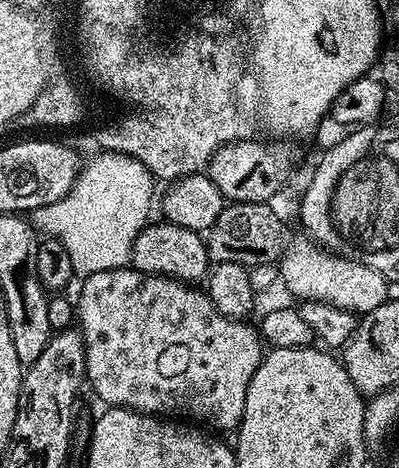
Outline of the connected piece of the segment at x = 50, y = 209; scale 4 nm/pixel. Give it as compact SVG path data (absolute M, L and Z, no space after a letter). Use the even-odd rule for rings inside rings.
M97 153L81 168L76 176L74 187L58 203L50 203L46 207L35 210L34 225L41 234L58 240L66 251L70 251L72 272L83 279L98 271L123 269L131 262L134 239L149 224L148 212L152 209L152 172L138 159L121 153Z

